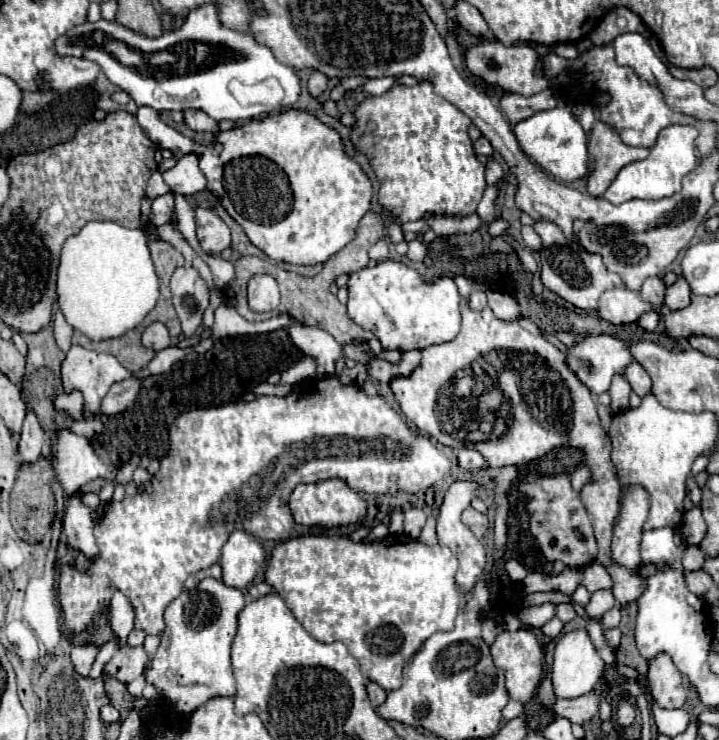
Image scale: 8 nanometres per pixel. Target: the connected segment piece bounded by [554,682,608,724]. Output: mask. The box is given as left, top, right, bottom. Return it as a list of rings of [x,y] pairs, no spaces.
[[[602,682],[598,688],[590,690],[588,694],[580,696],[580,698],[558,700],[554,706],[554,714],[564,716],[574,724],[584,724],[596,716],[598,706],[600,706],[600,698],[606,694],[606,690],[608,690],[608,682]]]

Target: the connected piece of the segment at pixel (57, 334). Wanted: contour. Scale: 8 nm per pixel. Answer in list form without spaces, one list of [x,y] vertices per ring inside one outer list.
[[[56,312],[54,314],[54,338],[56,338],[56,344],[60,346],[62,352],[66,352],[70,348],[72,332],[74,332],[74,328],[64,320],[64,314]]]

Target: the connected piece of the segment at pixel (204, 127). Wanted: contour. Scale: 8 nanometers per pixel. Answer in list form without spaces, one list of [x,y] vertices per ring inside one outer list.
[[[184,110],[184,124],[194,132],[218,132],[218,122],[202,110]]]

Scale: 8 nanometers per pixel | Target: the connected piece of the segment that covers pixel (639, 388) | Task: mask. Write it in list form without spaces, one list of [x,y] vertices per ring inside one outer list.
[[[632,362],[632,366],[628,366],[628,370],[624,370],[624,378],[628,380],[628,384],[632,386],[632,390],[642,398],[650,392],[652,388],[652,382],[650,382],[650,376],[646,374],[646,370],[638,364],[638,362]]]

